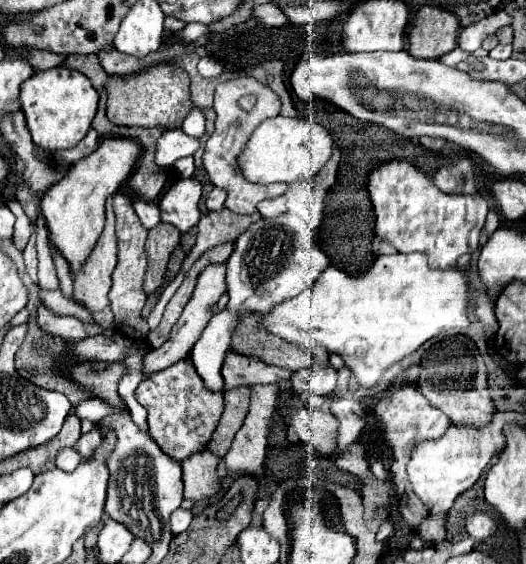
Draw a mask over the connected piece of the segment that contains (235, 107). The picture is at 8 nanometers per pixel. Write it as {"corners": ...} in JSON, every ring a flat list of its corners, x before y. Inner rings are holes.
{"corners":[[239,77,239,79,231,79,231,81,225,81,225,83,219,83,219,87,215,91,213,109,217,113,217,121,215,121,215,131,209,135,209,139,205,143,203,167,205,167,211,183,215,187,221,187,221,189,227,191,227,201,225,201,227,209,231,209,233,213,241,213,241,215,255,213,255,207,257,207,259,201,283,195,287,191,287,185,283,185,283,183,255,185,251,181,247,183,243,173,239,173,239,165,237,165,235,157,241,153,247,137,251,137,251,133,257,129,259,123,279,115,281,101,279,101,279,97,267,85,259,83,257,79,253,79,253,77],[243,95,253,95,255,97,255,105,249,111,245,111,239,105,239,99]]}

